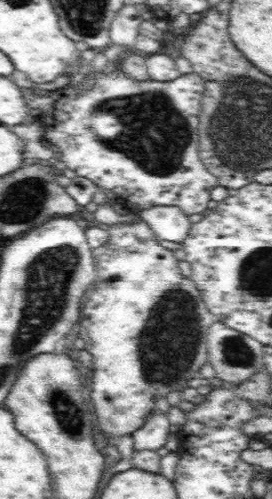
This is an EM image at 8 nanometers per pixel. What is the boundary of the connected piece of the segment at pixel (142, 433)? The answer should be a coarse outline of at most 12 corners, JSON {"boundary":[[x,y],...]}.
{"boundary":[[155,410],[133,434],[134,448],[165,446],[171,424]]}

